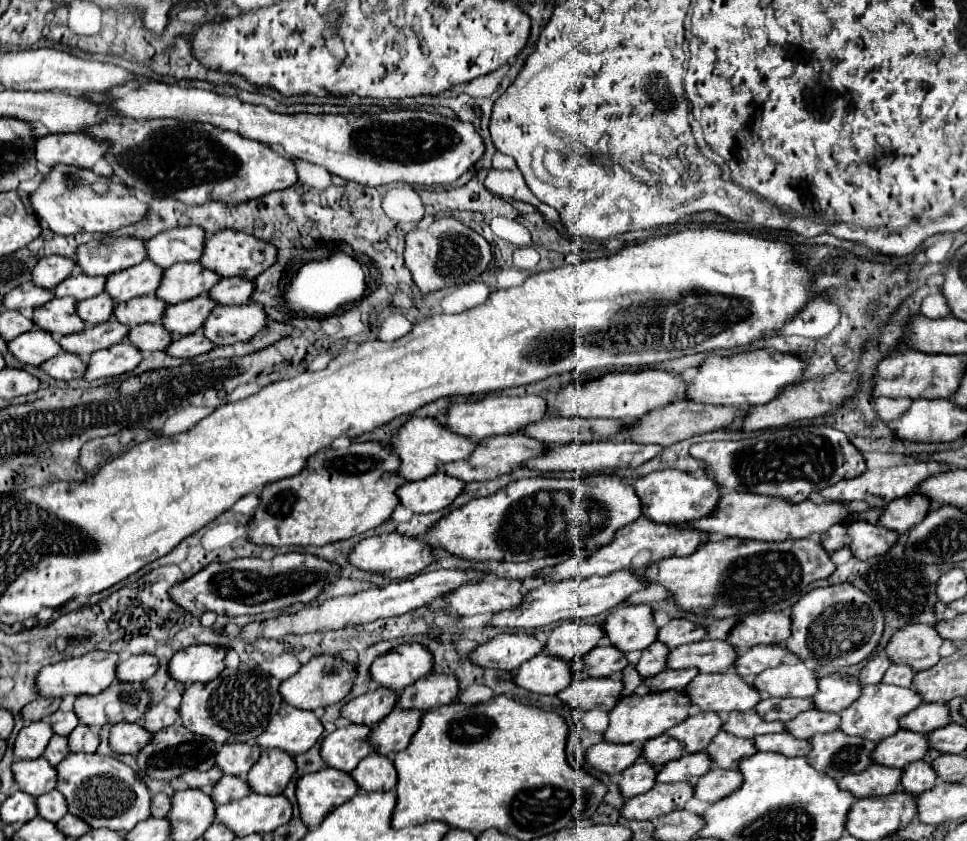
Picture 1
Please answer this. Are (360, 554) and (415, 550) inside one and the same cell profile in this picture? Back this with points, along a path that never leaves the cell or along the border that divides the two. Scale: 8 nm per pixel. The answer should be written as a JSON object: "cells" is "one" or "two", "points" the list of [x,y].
{"cells":"one","points":[[385,555]]}

